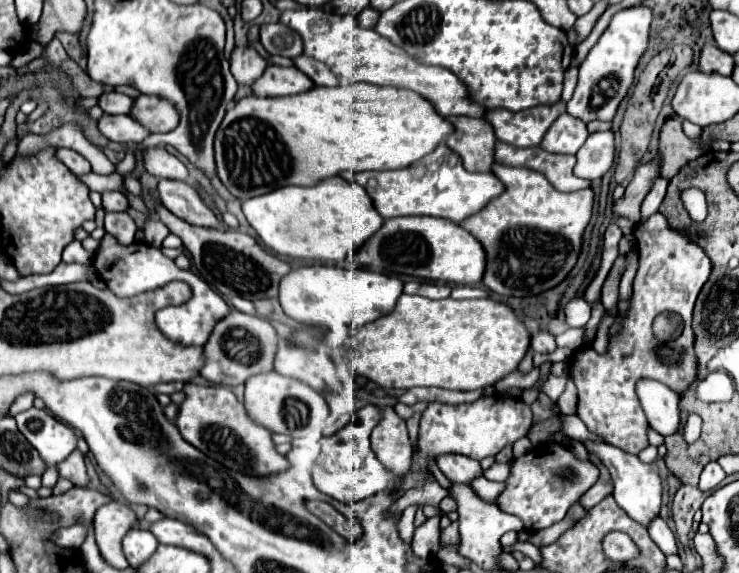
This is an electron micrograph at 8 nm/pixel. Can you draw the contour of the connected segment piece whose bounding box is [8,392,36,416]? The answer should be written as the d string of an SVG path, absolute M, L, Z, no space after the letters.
M24 392L24 394L20 394L14 402L12 402L12 406L9 409L10 416L16 416L16 414L20 414L20 412L24 412L24 410L30 410L32 406L34 406L34 394L32 392Z

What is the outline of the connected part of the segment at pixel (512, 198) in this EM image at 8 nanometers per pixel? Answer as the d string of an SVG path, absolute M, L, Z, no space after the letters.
M494 164L492 172L502 180L506 192L494 202L490 202L486 208L482 208L478 214L474 214L474 218L462 222L462 226L470 234L474 234L474 238L478 238L486 250L486 274L482 282L502 298L526 298L556 288L560 282L566 280L566 276L578 262L582 250L582 236L592 218L594 190L586 188L564 194L554 190L554 186L550 186L550 182L542 174L528 168Z

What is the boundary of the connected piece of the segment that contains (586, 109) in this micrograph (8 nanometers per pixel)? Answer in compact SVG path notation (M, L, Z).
M632 6L616 12L610 26L604 30L600 40L588 52L586 60L580 64L580 76L574 96L568 102L568 114L578 116L582 122L590 120L612 120L620 102L628 94L634 82L634 70L648 48L652 24L652 10L648 6Z

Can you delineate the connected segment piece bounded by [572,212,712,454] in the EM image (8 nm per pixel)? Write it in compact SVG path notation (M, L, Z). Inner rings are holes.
M660 212L648 218L644 226L636 226L636 240L640 250L640 266L634 278L634 294L630 310L622 322L622 332L612 338L604 356L592 348L582 348L574 354L574 384L578 388L576 416L586 428L622 450L638 454L648 446L646 416L640 408L634 384L638 378L662 380L666 386L682 394L698 374L694 356L694 334L690 328L694 302L710 276L712 264L706 252L686 234L670 228ZM662 312L678 312L684 320L684 332L670 344L660 344L652 334L652 320Z

